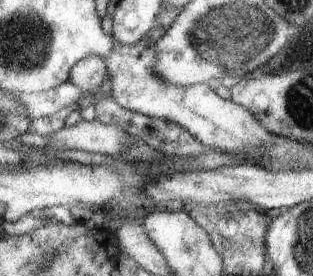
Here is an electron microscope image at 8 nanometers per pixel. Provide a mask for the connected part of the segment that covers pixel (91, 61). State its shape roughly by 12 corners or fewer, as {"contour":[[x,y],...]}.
{"contour":[[91,53],[74,66],[70,81],[81,89],[98,89],[107,61]]}

